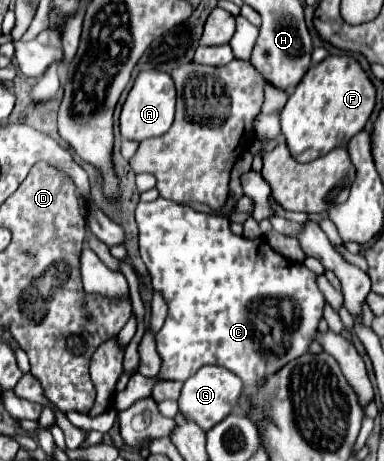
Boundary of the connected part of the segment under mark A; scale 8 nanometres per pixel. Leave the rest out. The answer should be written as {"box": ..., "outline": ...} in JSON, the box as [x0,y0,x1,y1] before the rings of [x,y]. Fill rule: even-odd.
{"box":[121,70,175,140],"outline":[[[145,70],[139,72],[139,76],[133,82],[133,88],[123,104],[121,110],[121,136],[127,140],[145,140],[153,136],[161,136],[169,130],[173,124],[173,112],[175,112],[175,86],[167,72],[159,70]]]}

